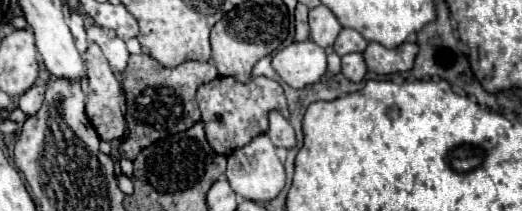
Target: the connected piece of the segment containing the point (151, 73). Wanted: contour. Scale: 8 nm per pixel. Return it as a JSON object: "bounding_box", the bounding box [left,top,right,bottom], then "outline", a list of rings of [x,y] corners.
{"bounding_box":[119,54,217,154],"outline":[[[139,54],[129,58],[127,66],[127,78],[123,82],[123,90],[127,96],[127,122],[129,128],[133,128],[133,140],[127,140],[119,146],[119,154],[125,150],[131,150],[133,146],[147,148],[151,142],[159,138],[167,138],[171,134],[179,134],[183,130],[189,130],[193,124],[201,120],[201,112],[195,100],[195,92],[201,84],[215,80],[217,68],[213,62],[183,62],[177,68],[165,68],[161,66],[153,56]]]}

